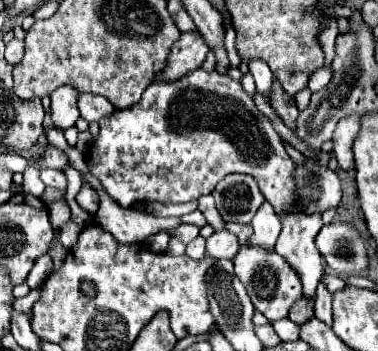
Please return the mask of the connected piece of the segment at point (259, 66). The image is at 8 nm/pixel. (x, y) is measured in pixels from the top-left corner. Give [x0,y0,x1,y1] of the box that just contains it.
[250,61,272,99]

